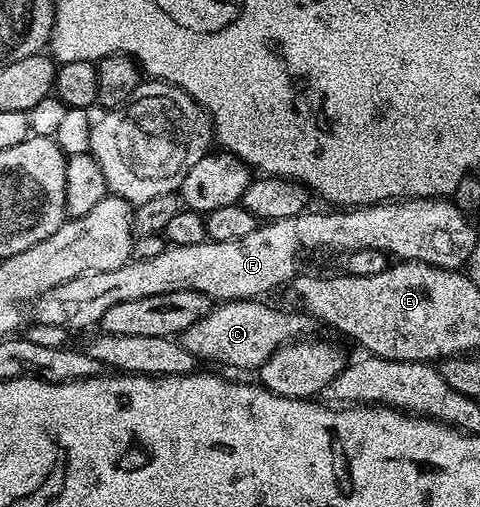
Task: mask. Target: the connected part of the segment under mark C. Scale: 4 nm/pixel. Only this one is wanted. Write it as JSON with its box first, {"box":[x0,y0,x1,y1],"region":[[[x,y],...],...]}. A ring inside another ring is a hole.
{"box":[180,298,307,371],"region":[[[237,298],[235,302],[218,302],[200,320],[196,320],[180,336],[181,344],[201,363],[219,362],[222,366],[235,366],[238,370],[257,371],[281,346],[298,340],[307,333],[307,315],[289,314],[269,306],[266,300]]]}

